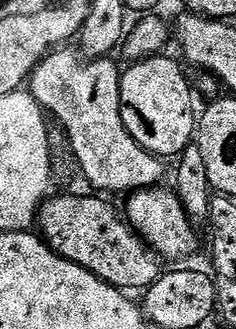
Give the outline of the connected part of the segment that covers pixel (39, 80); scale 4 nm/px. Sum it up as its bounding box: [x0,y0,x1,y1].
[28,47,165,195]

